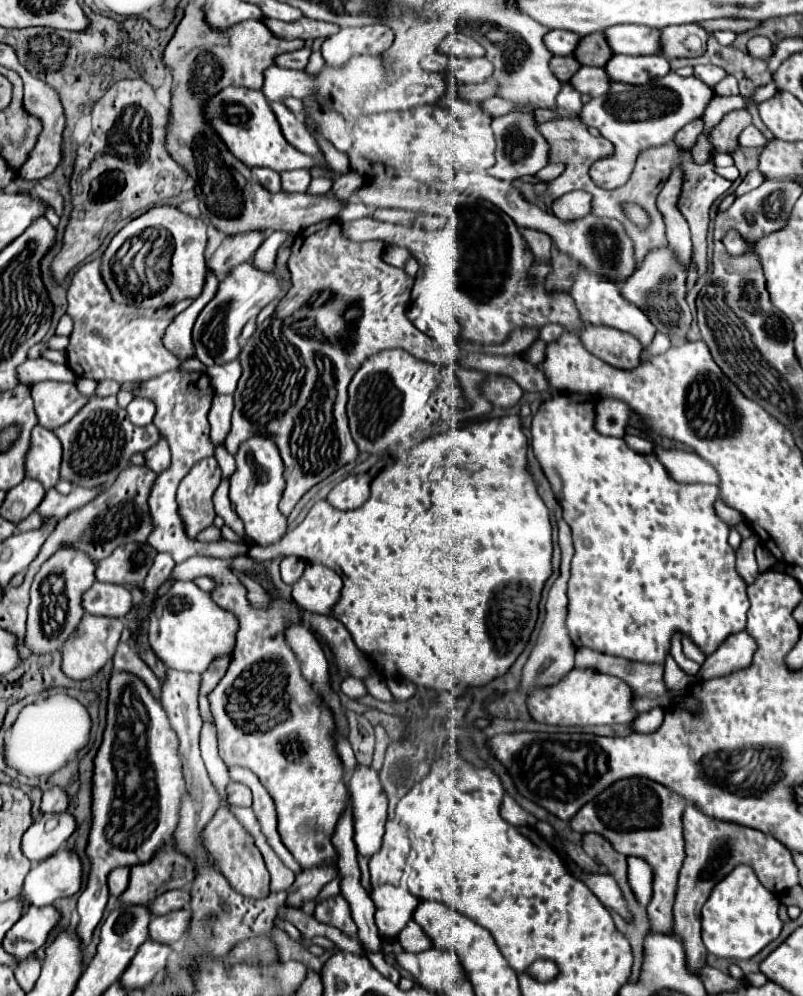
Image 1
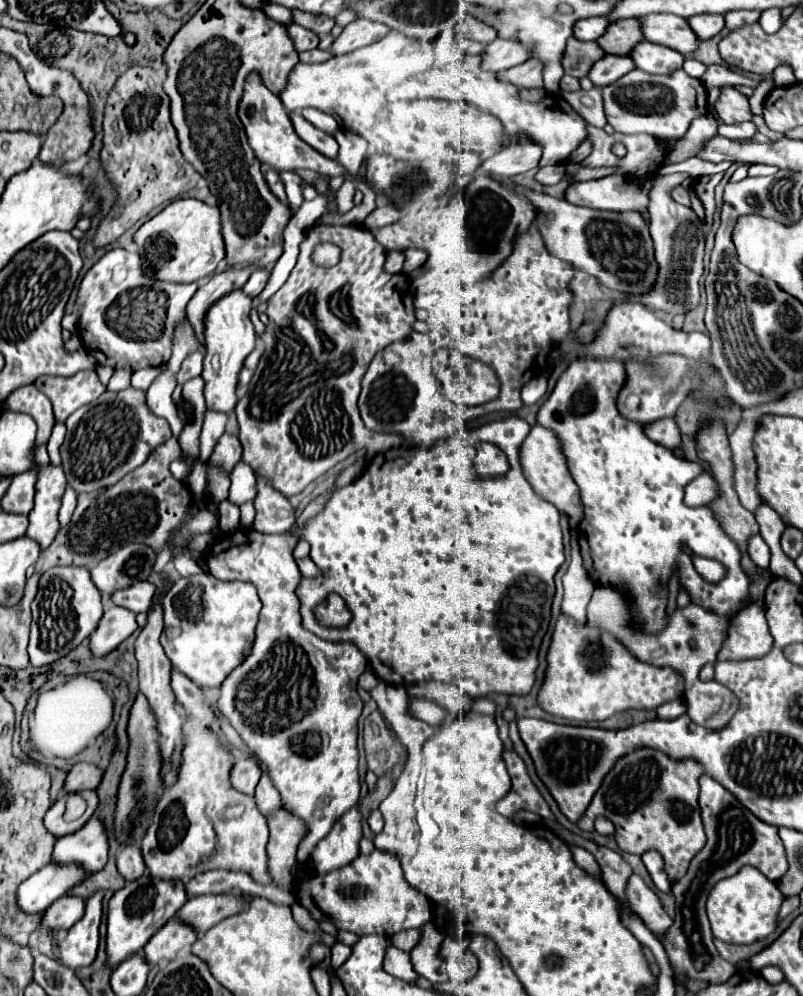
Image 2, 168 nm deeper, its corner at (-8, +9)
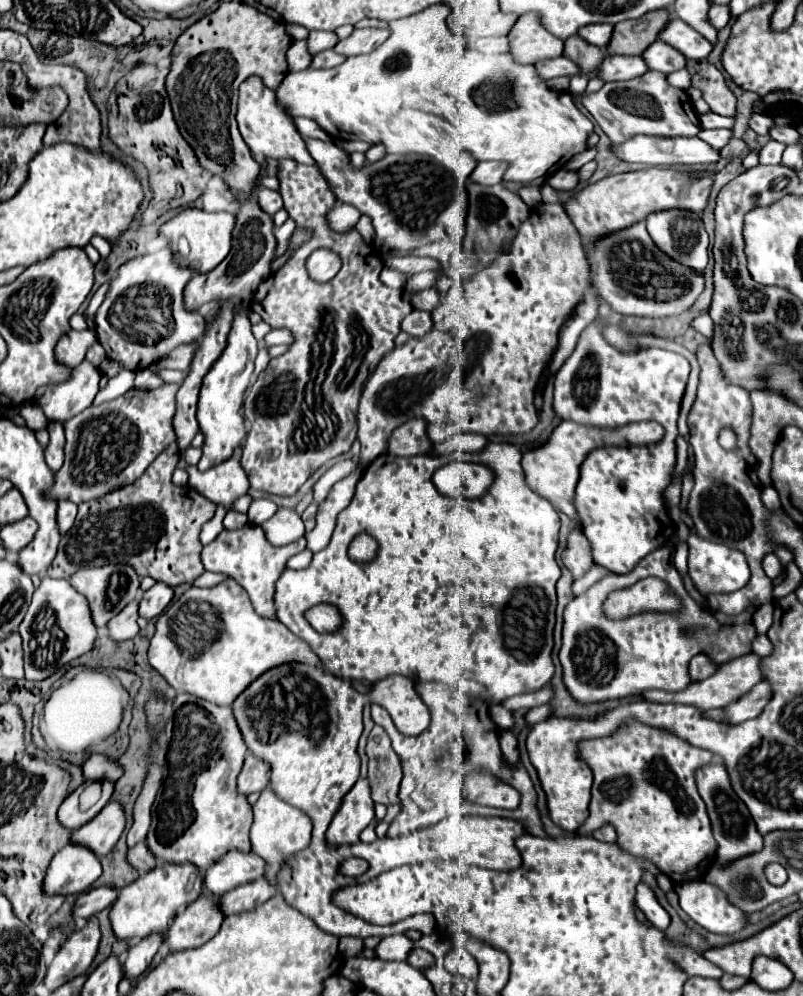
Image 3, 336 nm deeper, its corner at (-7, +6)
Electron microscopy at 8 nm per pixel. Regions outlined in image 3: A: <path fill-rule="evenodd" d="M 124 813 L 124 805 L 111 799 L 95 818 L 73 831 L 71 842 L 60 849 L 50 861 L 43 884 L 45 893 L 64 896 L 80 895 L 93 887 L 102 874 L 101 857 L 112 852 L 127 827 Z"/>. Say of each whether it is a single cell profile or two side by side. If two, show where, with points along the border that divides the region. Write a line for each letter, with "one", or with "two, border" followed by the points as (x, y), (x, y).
A: two, border (71, 841), (88, 846), (100, 857)

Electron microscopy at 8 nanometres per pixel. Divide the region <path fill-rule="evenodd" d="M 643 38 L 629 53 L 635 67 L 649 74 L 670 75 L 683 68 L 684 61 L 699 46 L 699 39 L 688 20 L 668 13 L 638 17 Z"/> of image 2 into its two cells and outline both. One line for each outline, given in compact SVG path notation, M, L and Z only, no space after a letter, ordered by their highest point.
M668 13L638 17L643 38L649 43L663 45L689 57L699 46L699 39L688 20Z
M641 40L628 55L635 67L649 74L670 75L683 68L686 56L674 49Z

